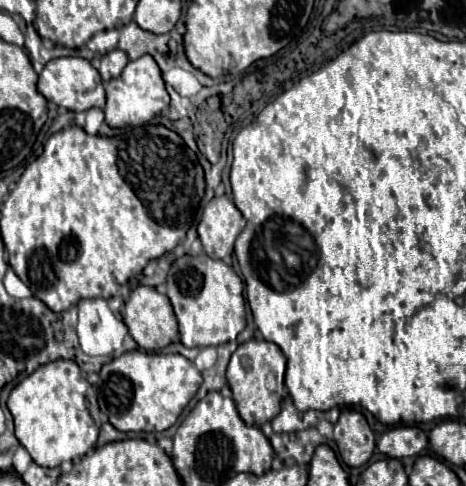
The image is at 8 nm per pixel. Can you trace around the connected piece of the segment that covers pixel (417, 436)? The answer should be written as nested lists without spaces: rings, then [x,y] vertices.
[[[395,427],[381,435],[377,449],[393,459],[411,457],[427,447],[427,435],[419,427]]]

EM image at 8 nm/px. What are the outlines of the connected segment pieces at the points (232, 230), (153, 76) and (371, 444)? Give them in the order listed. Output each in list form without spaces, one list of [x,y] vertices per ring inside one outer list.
[[[213,197],[205,205],[197,233],[209,257],[225,259],[233,253],[233,243],[243,229],[245,219],[233,201],[227,197]]]
[[[143,55],[135,61],[129,61],[121,77],[115,77],[113,81],[109,81],[105,85],[105,91],[107,91],[107,107],[103,111],[105,111],[105,123],[109,127],[145,125],[151,119],[159,117],[163,109],[169,107],[169,95],[165,91],[161,71],[151,55]]]
[[[341,411],[335,423],[335,443],[347,467],[365,465],[375,449],[375,435],[359,411]]]

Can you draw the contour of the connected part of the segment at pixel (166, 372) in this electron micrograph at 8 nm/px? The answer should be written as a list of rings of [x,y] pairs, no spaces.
[[[127,351],[105,363],[99,371],[99,409],[119,431],[165,431],[177,423],[181,411],[201,387],[203,377],[183,355]]]

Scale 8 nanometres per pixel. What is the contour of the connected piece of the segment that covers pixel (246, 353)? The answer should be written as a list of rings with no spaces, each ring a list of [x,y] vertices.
[[[245,341],[231,355],[227,367],[227,383],[233,391],[237,411],[247,425],[261,427],[281,411],[281,401],[288,394],[284,383],[286,366],[287,359],[283,357],[281,349],[269,341]]]

